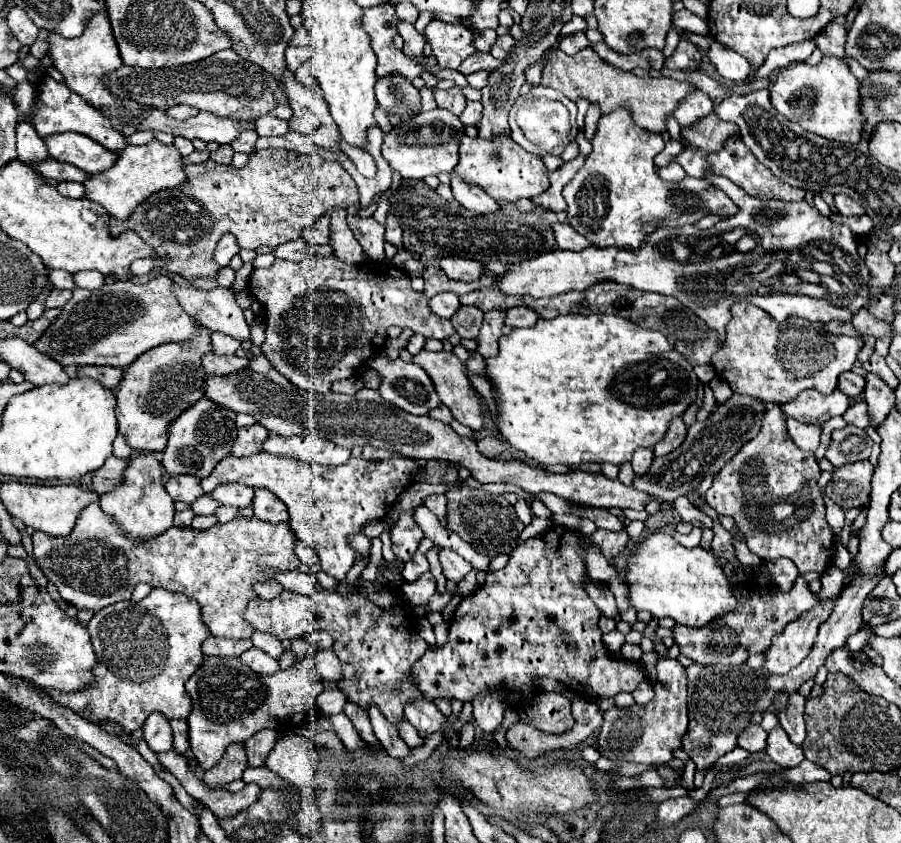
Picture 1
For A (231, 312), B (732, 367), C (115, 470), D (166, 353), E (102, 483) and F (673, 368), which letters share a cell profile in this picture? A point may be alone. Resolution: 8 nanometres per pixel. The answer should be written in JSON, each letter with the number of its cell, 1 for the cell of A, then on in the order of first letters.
{"A":1,"B":2,"C":3,"D":4,"E":3,"F":5}

